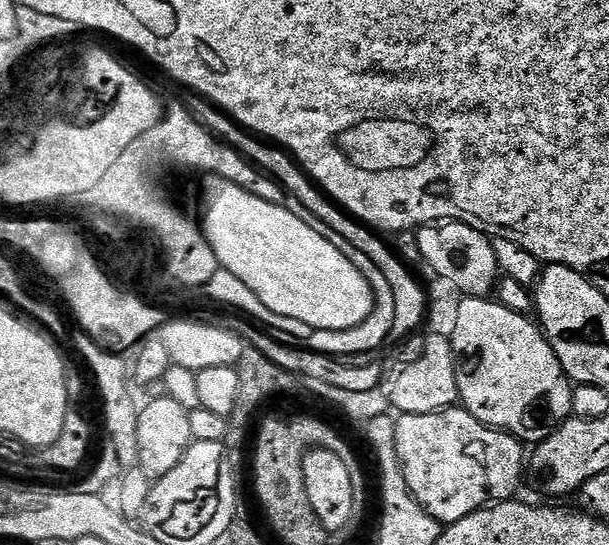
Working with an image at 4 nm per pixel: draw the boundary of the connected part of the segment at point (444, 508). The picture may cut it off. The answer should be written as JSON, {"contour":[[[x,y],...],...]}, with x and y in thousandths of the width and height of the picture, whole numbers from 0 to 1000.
{"contour":[[[759,745],[727,749],[711,758],[657,761],[649,778],[650,833],[670,899],[681,910],[683,921],[727,965],[777,943],[785,932],[798,932],[808,921],[841,916],[859,873],[862,881],[860,817],[834,793],[796,782]]]}

